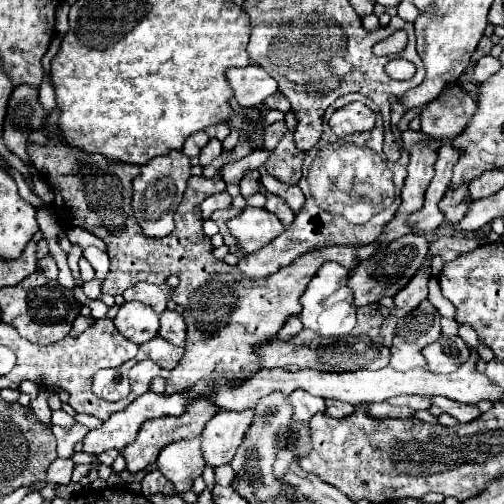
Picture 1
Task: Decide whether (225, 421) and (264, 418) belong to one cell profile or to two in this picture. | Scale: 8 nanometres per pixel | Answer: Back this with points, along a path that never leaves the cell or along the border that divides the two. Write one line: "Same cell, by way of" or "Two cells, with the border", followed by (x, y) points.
Two cells, with the border (230, 463), (233, 456), (235, 456), (237, 448), (239, 448), (243, 441), (245, 432), (252, 424), (254, 409)

